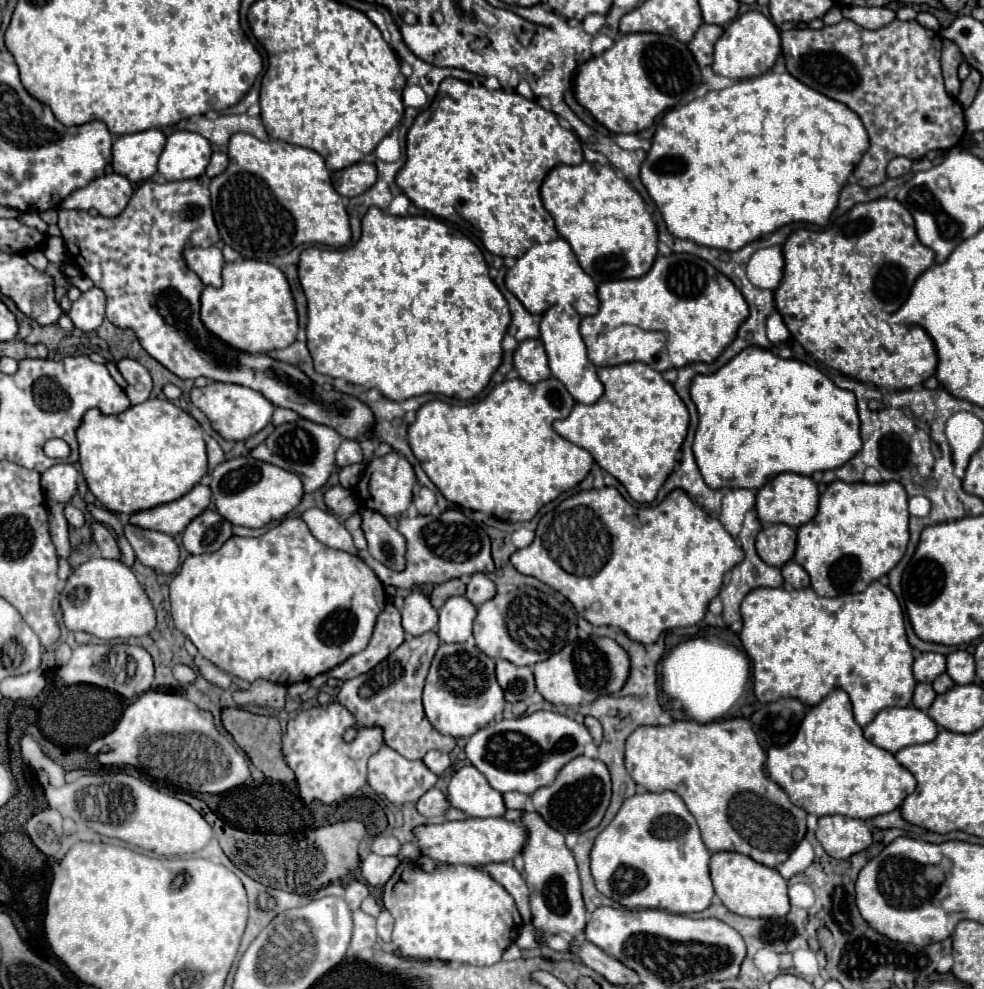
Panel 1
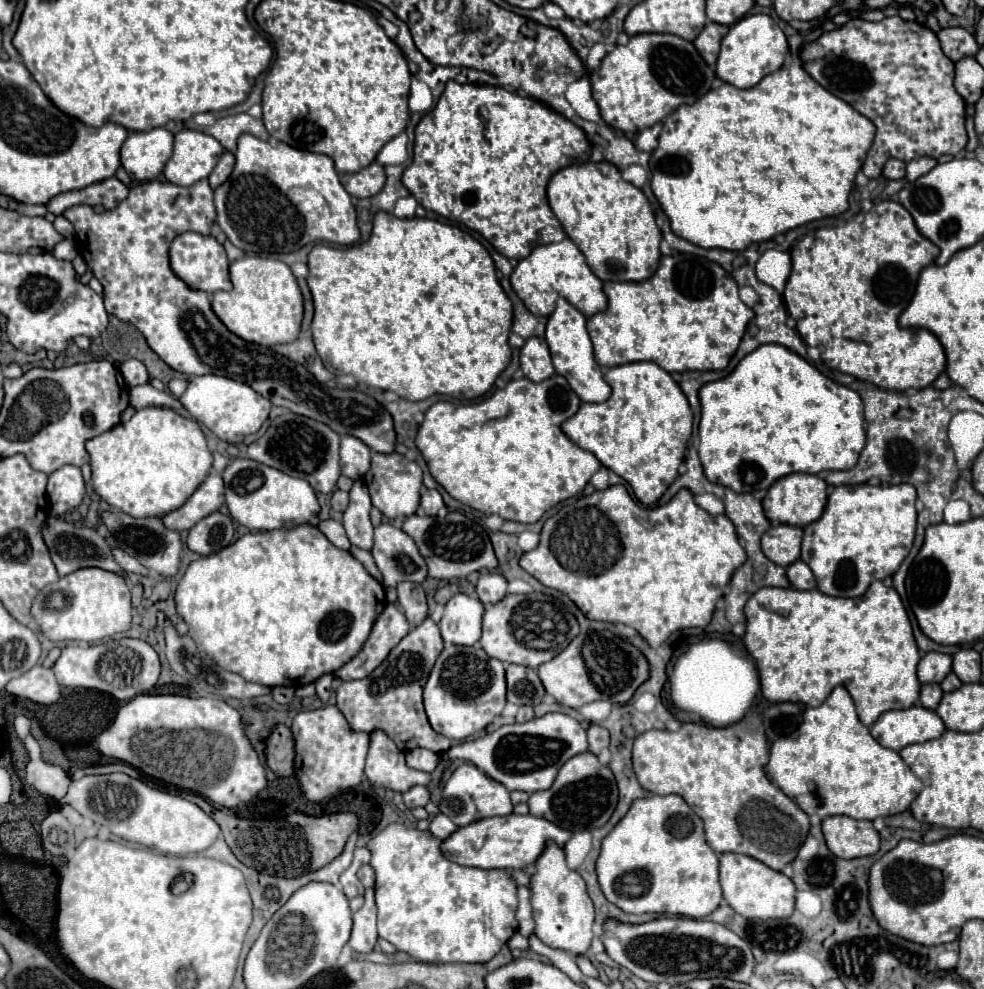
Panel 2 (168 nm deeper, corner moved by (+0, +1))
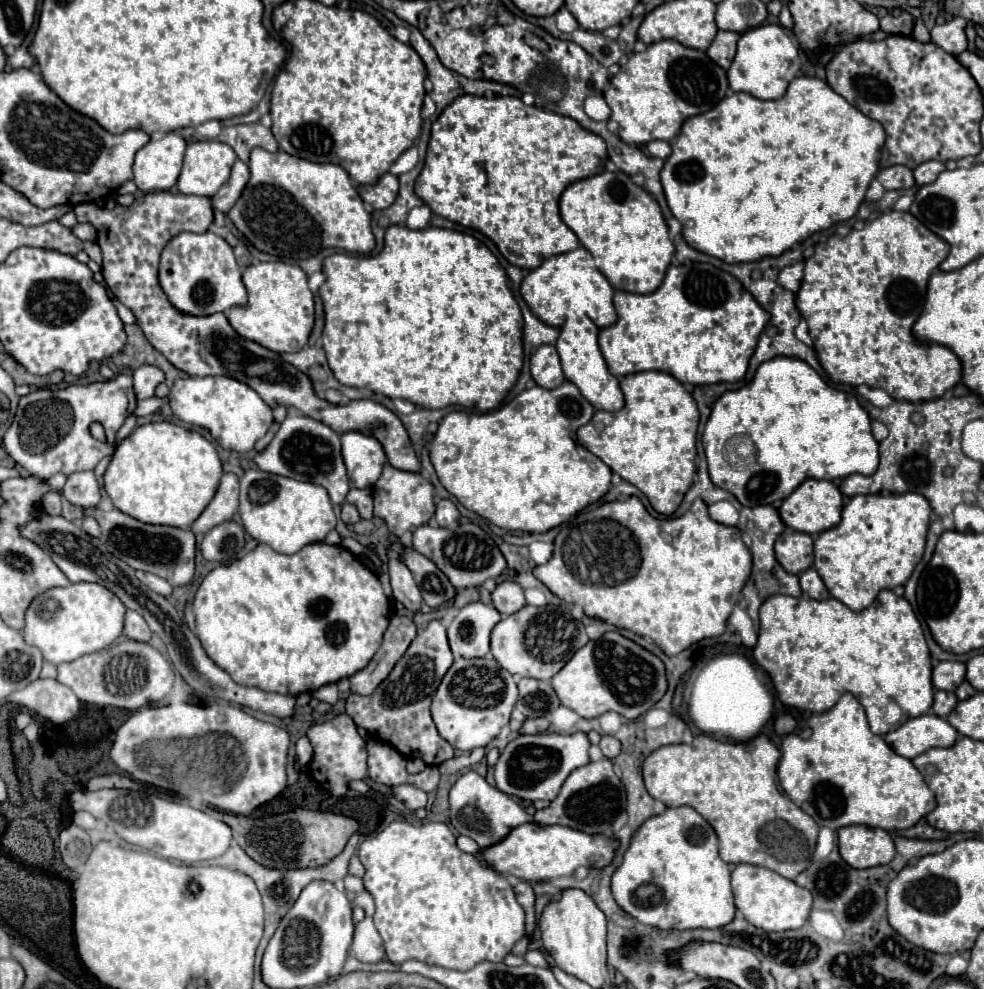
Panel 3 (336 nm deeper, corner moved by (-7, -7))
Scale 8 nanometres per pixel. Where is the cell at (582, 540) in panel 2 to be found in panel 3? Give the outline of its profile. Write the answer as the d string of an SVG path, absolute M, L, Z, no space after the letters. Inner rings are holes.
M630 496L576 514L560 528L552 558L536 566L534 576L564 602L580 604L586 616L614 626L615 631L653 654L656 646L662 654L674 656L694 642L724 632L750 570L752 556L742 542L742 532L734 526L714 522L700 498L694 500L692 508L680 518L654 518L636 496Z

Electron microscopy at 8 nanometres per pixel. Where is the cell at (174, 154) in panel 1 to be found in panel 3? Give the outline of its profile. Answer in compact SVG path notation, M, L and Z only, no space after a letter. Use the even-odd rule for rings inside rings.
M216 140L192 142L186 146L184 166L176 186L182 194L214 196L228 180L234 160L236 154L228 144Z

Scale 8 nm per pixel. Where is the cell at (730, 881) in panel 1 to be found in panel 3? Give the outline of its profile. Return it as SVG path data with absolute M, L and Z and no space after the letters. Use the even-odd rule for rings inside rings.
M729 864L731 868L731 888L736 904L736 916L750 920L756 928L766 932L782 932L800 928L812 906L812 894L806 888L796 886L792 880L776 874L774 870L754 866L754 864Z

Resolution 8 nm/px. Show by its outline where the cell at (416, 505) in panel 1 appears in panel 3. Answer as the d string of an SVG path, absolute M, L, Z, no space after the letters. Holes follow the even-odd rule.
M438 500L436 502L436 522L438 522L438 526L442 526L442 528L446 528L446 526L450 526L452 522L456 522L458 520L458 510L456 510L456 506L454 506L454 502L450 502L450 500Z

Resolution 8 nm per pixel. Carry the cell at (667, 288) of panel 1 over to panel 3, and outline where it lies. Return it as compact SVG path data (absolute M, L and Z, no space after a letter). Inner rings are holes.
M708 264L670 266L664 282L652 294L632 294L618 290L614 294L618 320L598 334L602 356L614 376L626 376L644 370L660 370L672 374L680 382L694 386L716 382L738 382L744 378L748 360L756 348L770 314L752 298L752 294L728 272Z

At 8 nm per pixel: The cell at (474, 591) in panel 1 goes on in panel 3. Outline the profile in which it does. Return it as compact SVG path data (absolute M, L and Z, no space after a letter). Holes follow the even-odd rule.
M500 582L496 586L496 590L492 592L492 604L494 604L494 608L498 608L498 612L502 616L514 614L526 604L524 590L514 582Z

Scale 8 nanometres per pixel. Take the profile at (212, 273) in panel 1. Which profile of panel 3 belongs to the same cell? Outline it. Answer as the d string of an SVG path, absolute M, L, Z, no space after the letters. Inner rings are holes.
M182 232L168 242L160 260L160 286L172 306L186 314L208 316L214 312L224 312L230 306L246 304L246 288L242 284L232 248L224 238L212 232Z

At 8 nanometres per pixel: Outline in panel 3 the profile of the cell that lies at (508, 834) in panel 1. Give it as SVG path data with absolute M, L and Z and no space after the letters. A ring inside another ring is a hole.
M536 822L516 826L498 844L480 850L480 860L492 870L514 876L518 880L550 880L558 876L570 876L578 866L602 868L610 864L618 842L606 836L590 836L566 826L542 826Z

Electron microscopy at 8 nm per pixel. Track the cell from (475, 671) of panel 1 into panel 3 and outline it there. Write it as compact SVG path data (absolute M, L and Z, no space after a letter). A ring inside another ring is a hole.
M492 656L470 658L470 660L456 658L432 698L430 712L440 736L444 740L448 740L454 748L470 752L478 746L488 746L496 738L496 734L502 730L502 726L508 724L510 712L512 712L516 700L518 700L518 688L516 688L514 676L508 670L502 670Z

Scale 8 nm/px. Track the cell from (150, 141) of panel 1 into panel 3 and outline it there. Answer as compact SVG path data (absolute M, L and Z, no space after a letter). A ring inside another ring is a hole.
M174 132L164 134L160 140L150 140L136 152L134 182L142 192L170 190L182 170L186 140Z

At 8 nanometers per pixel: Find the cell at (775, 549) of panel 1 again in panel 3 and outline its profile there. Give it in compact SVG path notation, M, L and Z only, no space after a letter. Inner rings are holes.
M786 530L774 544L776 560L790 574L800 574L812 566L812 536L796 530Z

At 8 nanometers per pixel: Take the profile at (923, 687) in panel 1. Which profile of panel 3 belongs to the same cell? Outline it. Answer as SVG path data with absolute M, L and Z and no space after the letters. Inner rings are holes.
M936 690L936 694L934 694L934 704L932 704L932 712L934 712L936 716L946 718L946 716L952 712L952 708L956 706L956 702L958 702L958 698L956 698L954 692Z

